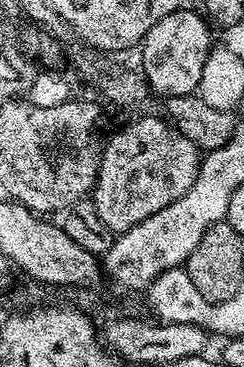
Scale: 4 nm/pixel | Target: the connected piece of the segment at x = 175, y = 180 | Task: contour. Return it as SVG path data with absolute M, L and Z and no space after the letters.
M138 117L131 125L124 126L119 133L112 134L106 146L101 146L98 177L92 190L92 200L96 211L100 211L100 219L108 223L108 227L115 235L136 227L136 223L148 219L148 215L156 215L156 211L180 199L188 191L188 187L196 183L200 150L188 139L182 137L169 120L162 117L161 119Z

